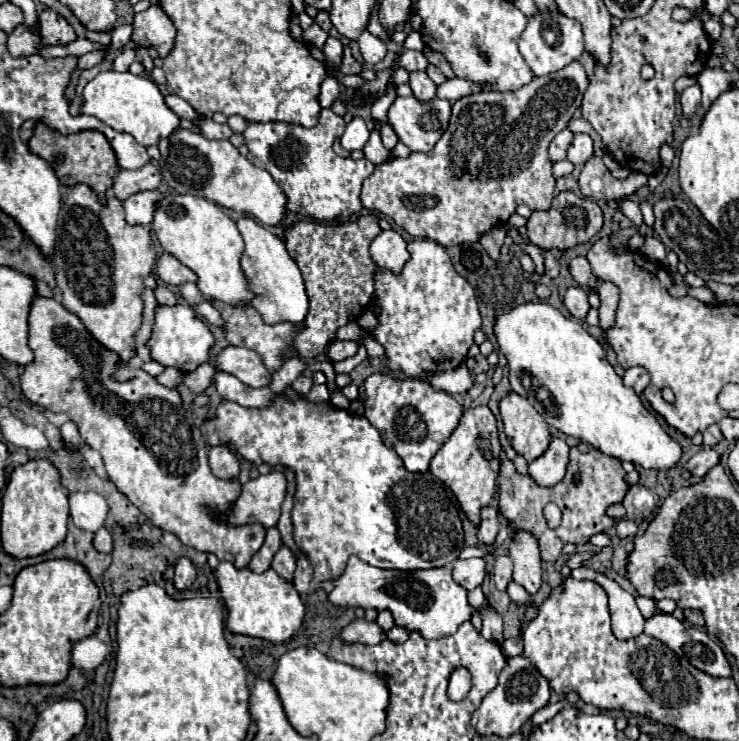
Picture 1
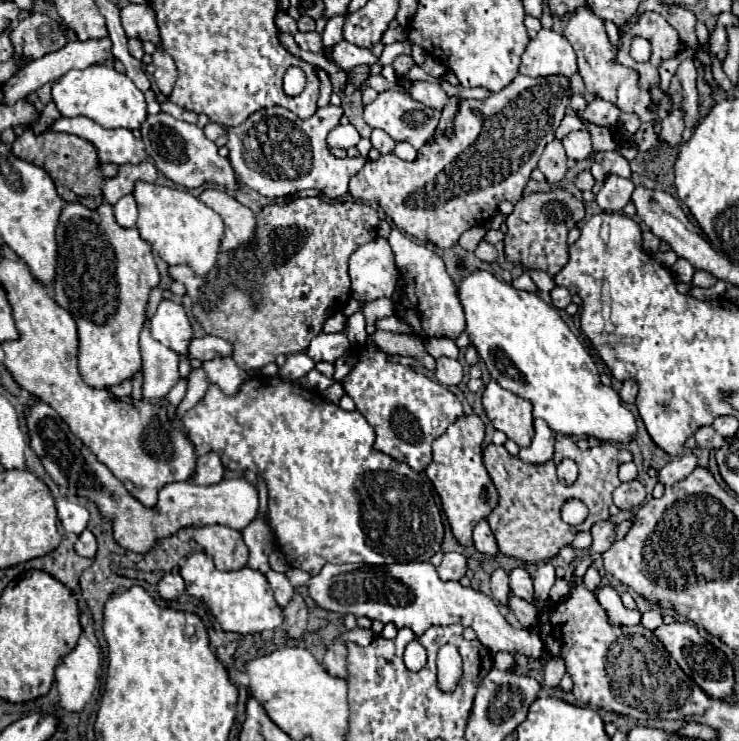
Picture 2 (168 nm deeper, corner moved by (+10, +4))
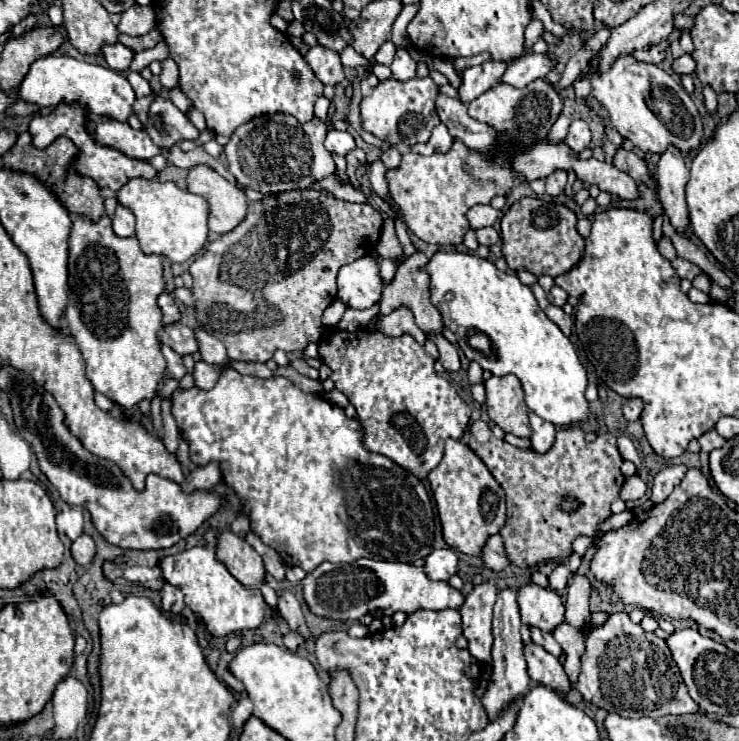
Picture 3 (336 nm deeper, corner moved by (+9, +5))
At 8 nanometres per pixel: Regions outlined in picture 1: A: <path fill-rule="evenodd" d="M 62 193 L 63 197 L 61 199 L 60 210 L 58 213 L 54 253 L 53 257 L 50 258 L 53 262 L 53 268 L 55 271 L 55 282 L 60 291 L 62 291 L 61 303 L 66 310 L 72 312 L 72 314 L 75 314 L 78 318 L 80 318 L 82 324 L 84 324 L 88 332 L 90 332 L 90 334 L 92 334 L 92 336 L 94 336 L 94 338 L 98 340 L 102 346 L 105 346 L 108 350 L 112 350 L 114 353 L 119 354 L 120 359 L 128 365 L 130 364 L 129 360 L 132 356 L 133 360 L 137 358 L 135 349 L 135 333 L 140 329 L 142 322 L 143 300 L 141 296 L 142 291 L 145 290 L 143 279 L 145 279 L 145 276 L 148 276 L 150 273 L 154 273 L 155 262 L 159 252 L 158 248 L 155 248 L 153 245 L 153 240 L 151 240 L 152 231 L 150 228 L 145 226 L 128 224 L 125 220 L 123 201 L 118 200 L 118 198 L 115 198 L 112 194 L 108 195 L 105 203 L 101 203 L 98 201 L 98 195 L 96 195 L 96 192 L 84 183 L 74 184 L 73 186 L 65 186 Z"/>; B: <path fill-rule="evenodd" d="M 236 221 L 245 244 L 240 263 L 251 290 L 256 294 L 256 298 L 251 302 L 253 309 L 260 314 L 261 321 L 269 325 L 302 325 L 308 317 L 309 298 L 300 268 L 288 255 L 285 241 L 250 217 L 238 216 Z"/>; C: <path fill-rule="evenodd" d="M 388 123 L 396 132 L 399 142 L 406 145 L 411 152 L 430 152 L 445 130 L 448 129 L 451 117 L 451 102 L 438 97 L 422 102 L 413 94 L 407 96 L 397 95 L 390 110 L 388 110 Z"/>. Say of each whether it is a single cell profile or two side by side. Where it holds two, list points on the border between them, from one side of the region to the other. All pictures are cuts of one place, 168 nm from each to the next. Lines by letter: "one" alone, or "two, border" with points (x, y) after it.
A: one
B: one
C: one

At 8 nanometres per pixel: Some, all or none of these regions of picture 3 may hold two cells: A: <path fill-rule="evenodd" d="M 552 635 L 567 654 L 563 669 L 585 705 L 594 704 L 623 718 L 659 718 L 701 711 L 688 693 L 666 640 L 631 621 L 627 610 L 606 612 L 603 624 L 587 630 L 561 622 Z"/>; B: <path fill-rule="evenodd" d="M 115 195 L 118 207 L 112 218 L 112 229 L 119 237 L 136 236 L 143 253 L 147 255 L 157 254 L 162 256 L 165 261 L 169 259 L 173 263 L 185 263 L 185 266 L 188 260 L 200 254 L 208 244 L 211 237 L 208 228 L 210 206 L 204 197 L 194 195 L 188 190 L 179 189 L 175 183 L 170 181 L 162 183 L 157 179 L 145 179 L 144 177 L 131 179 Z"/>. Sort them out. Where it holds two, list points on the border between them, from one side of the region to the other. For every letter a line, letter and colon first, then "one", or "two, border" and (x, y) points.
A: two, border (583, 629), (581, 632), (584, 646), (574, 686)
B: two, border (118, 204), (124, 204), (134, 214), (136, 235)

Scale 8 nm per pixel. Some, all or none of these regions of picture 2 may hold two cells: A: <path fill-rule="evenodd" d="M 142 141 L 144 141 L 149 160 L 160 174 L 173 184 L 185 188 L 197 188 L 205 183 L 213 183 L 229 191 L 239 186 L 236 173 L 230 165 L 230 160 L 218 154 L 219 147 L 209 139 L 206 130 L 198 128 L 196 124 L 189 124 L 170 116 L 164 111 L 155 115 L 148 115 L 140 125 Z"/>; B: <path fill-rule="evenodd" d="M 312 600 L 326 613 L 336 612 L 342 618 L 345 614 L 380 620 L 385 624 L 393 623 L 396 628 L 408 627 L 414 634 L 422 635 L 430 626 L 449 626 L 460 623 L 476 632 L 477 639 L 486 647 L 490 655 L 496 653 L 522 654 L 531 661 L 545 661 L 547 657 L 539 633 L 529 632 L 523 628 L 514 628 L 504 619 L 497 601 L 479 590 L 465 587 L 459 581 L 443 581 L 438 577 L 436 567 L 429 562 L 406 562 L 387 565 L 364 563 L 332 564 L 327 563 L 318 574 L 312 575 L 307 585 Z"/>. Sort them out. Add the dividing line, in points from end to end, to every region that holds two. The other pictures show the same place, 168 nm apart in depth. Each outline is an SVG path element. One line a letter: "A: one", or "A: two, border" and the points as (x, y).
A: one
B: one

